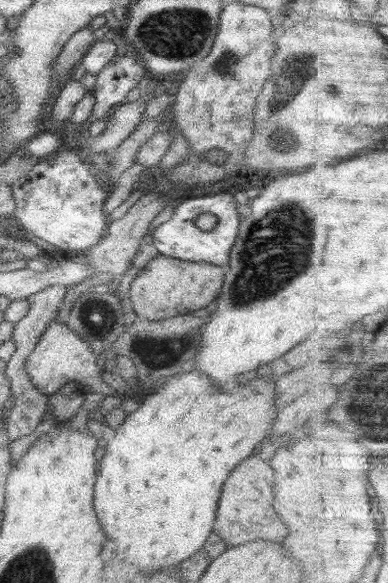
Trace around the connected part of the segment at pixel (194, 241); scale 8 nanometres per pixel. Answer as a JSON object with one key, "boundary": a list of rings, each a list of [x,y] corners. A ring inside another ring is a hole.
{"boundary":[[[231,195],[199,196],[195,199],[187,199],[179,207],[175,207],[173,216],[168,221],[152,229],[152,244],[155,245],[159,254],[167,257],[227,266],[230,251],[235,245],[239,225],[243,218],[239,213],[243,213],[243,209],[245,209],[245,207],[241,207],[241,205],[237,207],[237,205],[239,203]],[[201,213],[212,213],[218,217],[217,225],[212,230],[202,231],[196,226],[195,222]]]}

